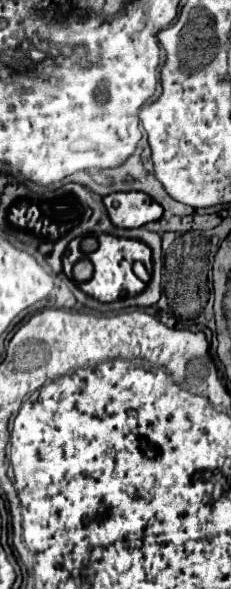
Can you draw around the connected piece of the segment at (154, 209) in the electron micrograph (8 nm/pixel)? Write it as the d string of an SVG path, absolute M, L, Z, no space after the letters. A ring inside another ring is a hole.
M110 193L104 197L104 205L112 223L124 229L136 229L150 221L158 221L164 215L164 209L146 193Z

